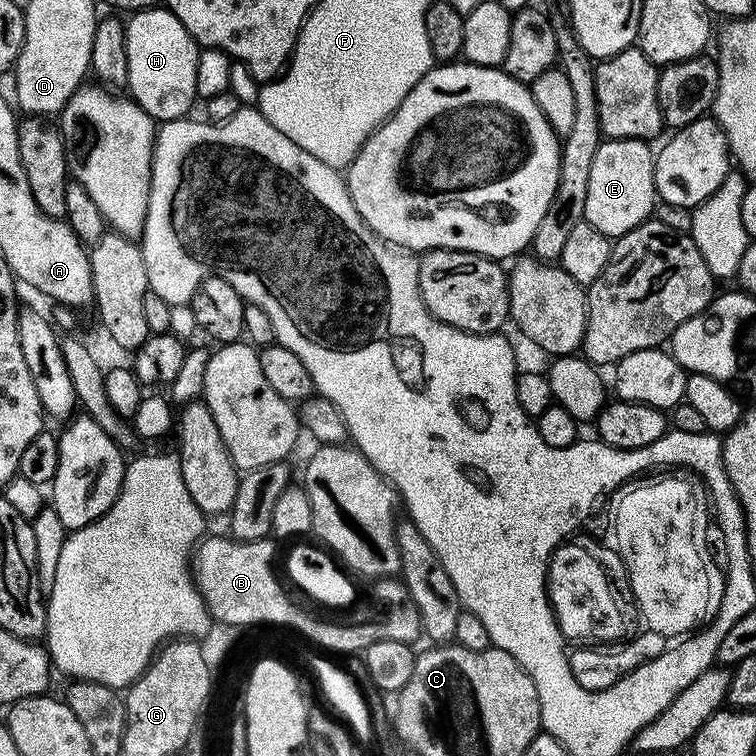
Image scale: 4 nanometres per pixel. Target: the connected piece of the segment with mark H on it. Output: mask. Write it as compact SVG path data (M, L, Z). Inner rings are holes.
M153 6L131 13L132 21L127 21L126 34L126 62L128 63L128 87L131 99L138 107L152 117L156 122L166 120L183 120L189 115L192 103L197 103L198 97L194 81L198 74L198 54L200 48L196 39L178 22L173 12L164 6Z

